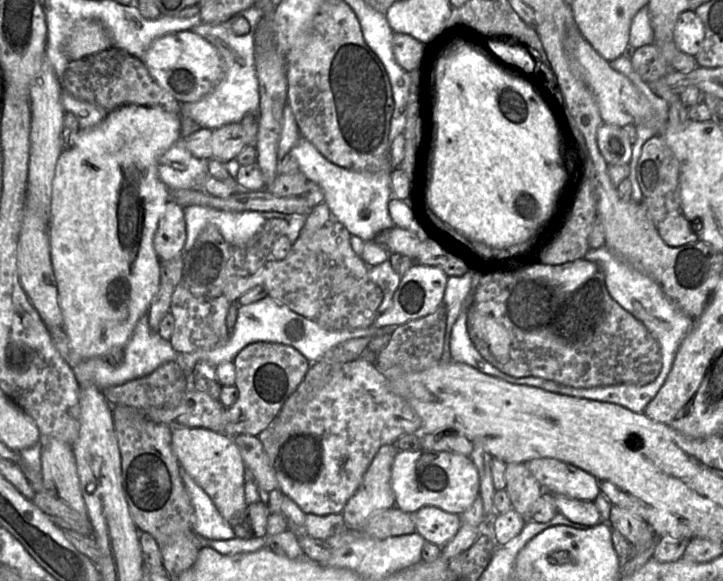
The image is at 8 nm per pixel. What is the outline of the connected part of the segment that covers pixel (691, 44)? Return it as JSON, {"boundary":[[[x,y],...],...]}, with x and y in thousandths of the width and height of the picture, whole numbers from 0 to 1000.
{"boundary":[[[957,17],[941,24],[932,48],[932,69],[936,83],[953,96],[961,98],[971,83],[975,52],[970,33]]]}

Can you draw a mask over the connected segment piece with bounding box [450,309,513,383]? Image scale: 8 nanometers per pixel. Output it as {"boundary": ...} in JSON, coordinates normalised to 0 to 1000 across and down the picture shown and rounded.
{"boundary":[[[639,532],[629,552],[622,585],[624,618],[633,625],[649,628],[658,637],[682,649],[710,659],[710,647],[693,640],[671,620],[654,594],[646,566],[646,537]]]}

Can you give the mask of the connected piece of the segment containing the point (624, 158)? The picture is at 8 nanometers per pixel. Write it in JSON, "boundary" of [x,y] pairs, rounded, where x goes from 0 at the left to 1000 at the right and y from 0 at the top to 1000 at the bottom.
{"boundary":[[[835,210],[826,225],[826,248],[840,282],[870,284],[874,248],[859,219]]]}

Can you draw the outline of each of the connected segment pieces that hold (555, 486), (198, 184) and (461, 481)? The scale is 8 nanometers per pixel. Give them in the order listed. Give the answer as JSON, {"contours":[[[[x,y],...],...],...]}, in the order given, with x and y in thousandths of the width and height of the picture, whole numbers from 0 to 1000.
{"contours":[[[[741,788],[726,799],[752,845],[765,852],[822,862],[831,849],[820,818],[788,797],[766,788]]],[[[245,241],[219,277],[219,299],[235,327],[278,325],[289,303],[286,274],[274,274]]],[[[550,775],[541,809],[541,838],[546,871],[573,883],[585,871],[603,871],[614,880],[640,885],[664,854],[664,821],[649,785],[618,776]]]]}

